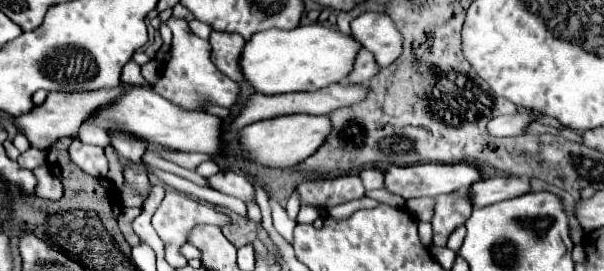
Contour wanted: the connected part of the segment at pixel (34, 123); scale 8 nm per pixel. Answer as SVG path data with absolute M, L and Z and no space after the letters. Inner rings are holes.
M122 86L108 88L108 90L94 90L94 92L50 92L42 106L34 108L32 114L18 118L18 126L34 148L48 152L50 144L54 144L60 136L76 136L84 120L88 120L102 106L112 104L122 92L124 92Z

